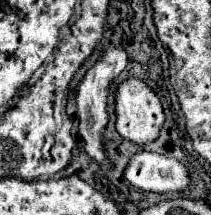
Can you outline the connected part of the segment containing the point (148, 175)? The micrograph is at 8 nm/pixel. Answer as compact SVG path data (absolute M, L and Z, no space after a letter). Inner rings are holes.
M153 151L135 153L125 169L125 179L137 189L155 193L183 191L191 185L185 165Z

